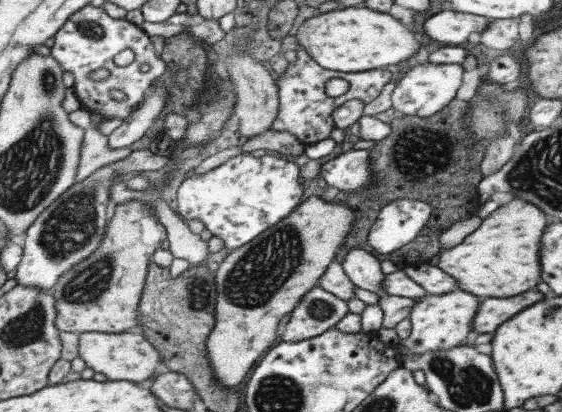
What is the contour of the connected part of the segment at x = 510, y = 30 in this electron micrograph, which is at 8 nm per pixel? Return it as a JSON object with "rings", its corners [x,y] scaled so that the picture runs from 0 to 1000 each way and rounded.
{"rings":[[[904,44],[872,49],[867,66],[852,80],[852,107],[872,121],[893,126],[911,117],[922,95],[923,46]]]}

